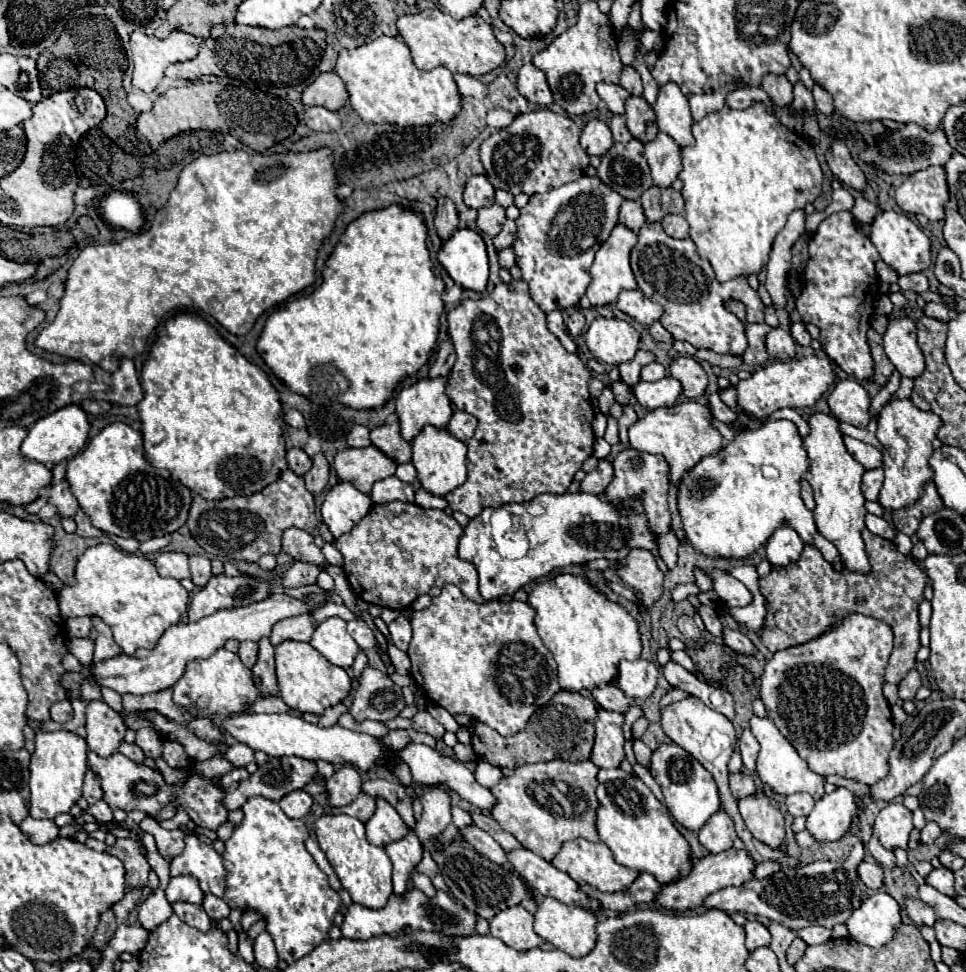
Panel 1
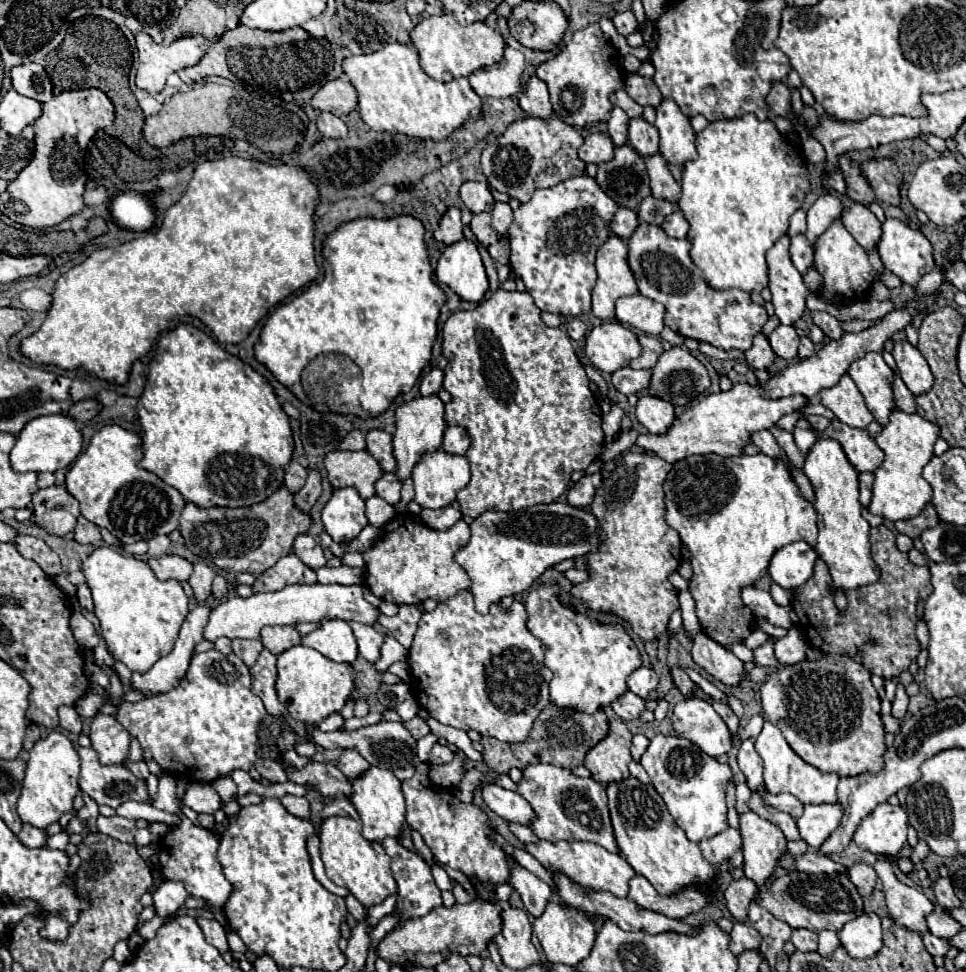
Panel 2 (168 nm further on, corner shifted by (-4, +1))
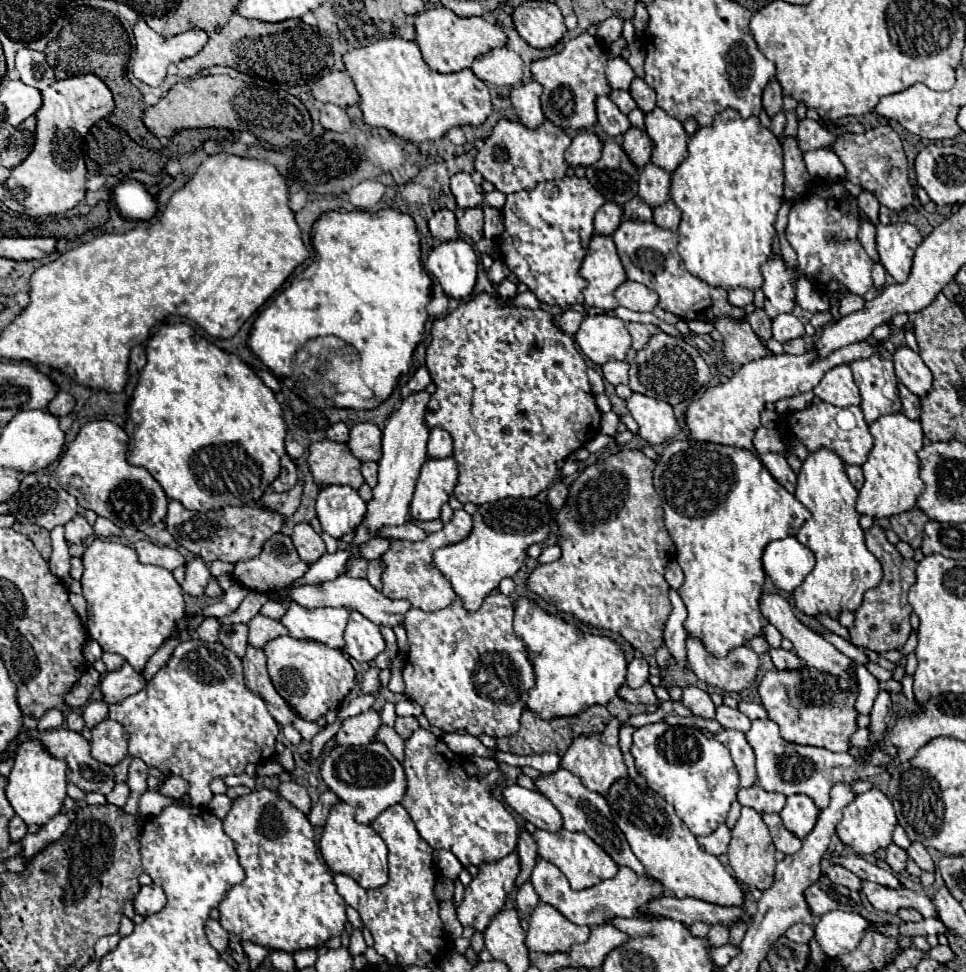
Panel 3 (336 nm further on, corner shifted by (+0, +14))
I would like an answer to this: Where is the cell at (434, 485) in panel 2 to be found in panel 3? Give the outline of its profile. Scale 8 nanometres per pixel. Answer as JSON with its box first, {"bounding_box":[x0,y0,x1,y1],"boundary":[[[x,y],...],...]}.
{"bounding_box":[411,457,457,521],"boundary":[[[453,457],[427,459],[421,467],[415,495],[411,501],[411,517],[417,521],[439,519],[441,507],[449,501],[457,483],[457,461]]]}

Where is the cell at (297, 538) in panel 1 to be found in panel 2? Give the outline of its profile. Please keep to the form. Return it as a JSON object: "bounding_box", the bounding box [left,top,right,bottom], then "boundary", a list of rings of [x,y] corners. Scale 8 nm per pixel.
{"bounding_box":[293,534,325,570],"boundary":[[[299,534],[295,538],[295,544],[293,544],[293,552],[313,570],[317,568],[323,568],[325,566],[325,554],[323,554],[323,548],[319,546],[319,542],[309,536],[309,534]]]}

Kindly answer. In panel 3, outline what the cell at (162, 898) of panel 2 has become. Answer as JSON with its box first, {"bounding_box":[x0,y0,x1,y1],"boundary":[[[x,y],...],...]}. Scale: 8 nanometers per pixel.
{"bounding_box":[133,885,165,917],"boundary":[[[147,885],[147,887],[141,887],[141,891],[135,895],[133,899],[133,907],[135,907],[135,913],[147,917],[151,913],[157,913],[165,907],[165,893],[159,885]]]}

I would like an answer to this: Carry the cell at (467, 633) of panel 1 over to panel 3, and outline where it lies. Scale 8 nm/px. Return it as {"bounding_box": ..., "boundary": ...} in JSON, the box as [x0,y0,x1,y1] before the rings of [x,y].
{"bounding_box":[403,595,535,739],"boundary":[[[487,595],[481,609],[473,613],[467,613],[459,599],[441,611],[425,613],[421,609],[409,609],[405,615],[405,631],[411,649],[407,665],[403,667],[403,695],[423,707],[423,715],[433,727],[443,733],[465,731],[475,737],[489,735],[495,739],[519,731],[519,717],[525,709],[525,701],[529,697],[527,693],[535,685],[535,675],[527,649],[513,631],[513,605],[507,595]]]}

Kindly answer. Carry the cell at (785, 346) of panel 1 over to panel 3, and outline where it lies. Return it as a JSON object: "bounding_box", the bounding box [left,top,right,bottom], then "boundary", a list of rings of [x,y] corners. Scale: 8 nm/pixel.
{"bounding_box":[773,313,805,343],"boundary":[[[783,313],[783,315],[777,315],[773,319],[773,337],[779,343],[787,343],[787,341],[797,339],[797,337],[803,337],[803,335],[805,335],[803,323],[795,315]]]}

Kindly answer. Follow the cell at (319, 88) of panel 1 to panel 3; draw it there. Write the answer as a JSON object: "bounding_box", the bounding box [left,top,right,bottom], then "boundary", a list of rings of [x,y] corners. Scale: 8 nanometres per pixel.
{"bounding_box":[311,71,359,109],"boundary":[[[333,71],[321,77],[317,83],[313,83],[311,93],[317,101],[333,103],[343,109],[359,103],[359,93],[355,89],[355,83],[345,71]]]}

